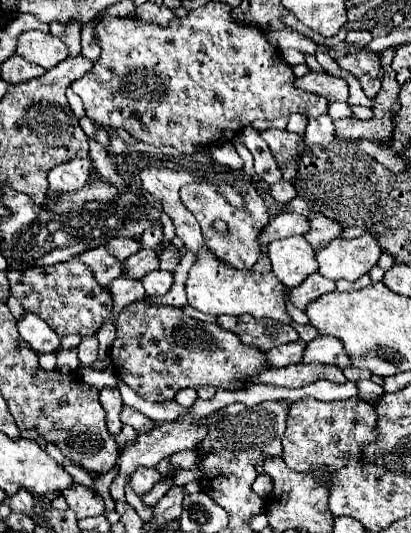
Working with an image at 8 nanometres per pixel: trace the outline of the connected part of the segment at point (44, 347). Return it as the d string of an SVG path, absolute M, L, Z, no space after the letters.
M26 313L24 319L18 321L18 331L38 355L56 353L60 349L60 337L40 317L32 313Z

